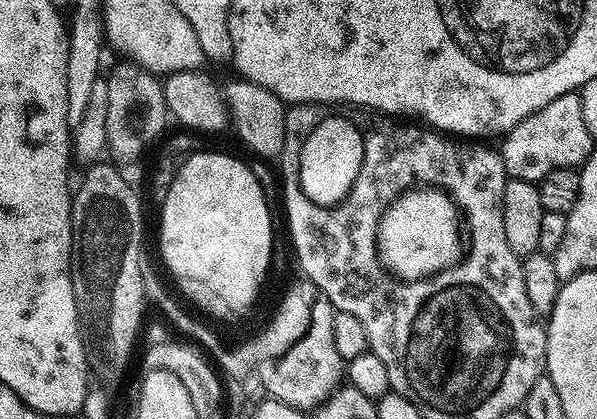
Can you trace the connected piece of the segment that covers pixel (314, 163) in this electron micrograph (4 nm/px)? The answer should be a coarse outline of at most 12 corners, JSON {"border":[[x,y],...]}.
{"border":[[326,116],[303,144],[301,191],[335,207],[345,170],[361,167],[364,133]]}

